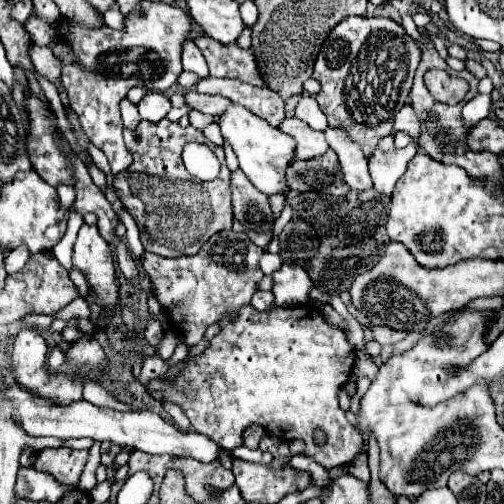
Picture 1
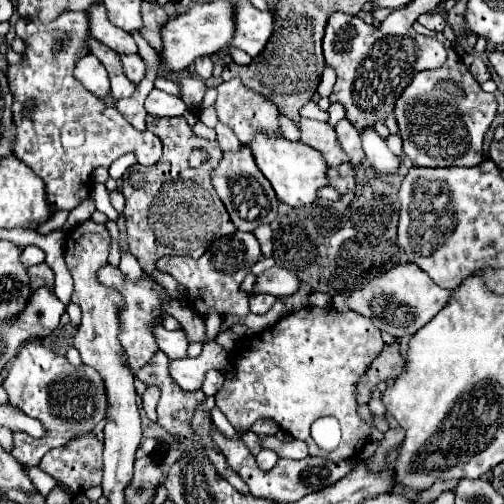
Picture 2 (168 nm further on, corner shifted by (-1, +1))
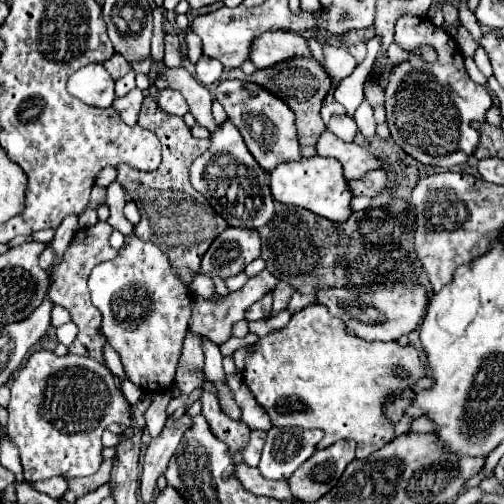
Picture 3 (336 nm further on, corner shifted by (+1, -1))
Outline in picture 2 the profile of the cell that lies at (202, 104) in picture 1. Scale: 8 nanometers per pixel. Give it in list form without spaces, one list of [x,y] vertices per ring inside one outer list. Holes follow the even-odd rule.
[[[233,78],[229,82],[223,82],[217,86],[217,102],[215,102],[215,112],[219,122],[227,124],[237,138],[241,140],[241,144],[251,142],[255,132],[267,132],[267,134],[281,134],[279,126],[277,126],[277,106],[273,102],[269,102],[267,98],[263,98],[261,94],[245,88],[241,84],[239,78]]]

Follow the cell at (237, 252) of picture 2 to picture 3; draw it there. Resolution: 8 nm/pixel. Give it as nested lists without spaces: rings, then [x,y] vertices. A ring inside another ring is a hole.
[[[225,228],[203,256],[201,270],[207,276],[235,276],[245,270],[249,262],[259,258],[261,240],[257,230]]]

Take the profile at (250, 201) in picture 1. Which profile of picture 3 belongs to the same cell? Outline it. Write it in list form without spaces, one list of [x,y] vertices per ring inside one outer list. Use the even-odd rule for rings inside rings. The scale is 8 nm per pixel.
[[[227,118],[213,134],[211,146],[205,150],[191,166],[191,184],[197,192],[201,192],[213,210],[229,224],[237,228],[261,228],[265,226],[273,212],[273,198],[269,192],[269,178],[259,168],[251,152],[247,150],[241,132]],[[221,188],[227,188],[221,192]]]

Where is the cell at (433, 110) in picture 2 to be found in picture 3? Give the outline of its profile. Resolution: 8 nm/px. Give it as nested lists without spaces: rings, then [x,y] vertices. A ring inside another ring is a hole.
[[[399,16],[395,24],[395,42],[409,56],[397,62],[397,68],[389,72],[389,84],[385,88],[385,110],[391,138],[409,156],[439,168],[453,168],[463,164],[479,142],[477,122],[485,122],[485,112],[493,100],[485,86],[475,84],[463,64],[463,56],[443,28],[437,28],[427,16]],[[421,46],[431,46],[437,52],[437,60],[427,64],[417,56]]]

